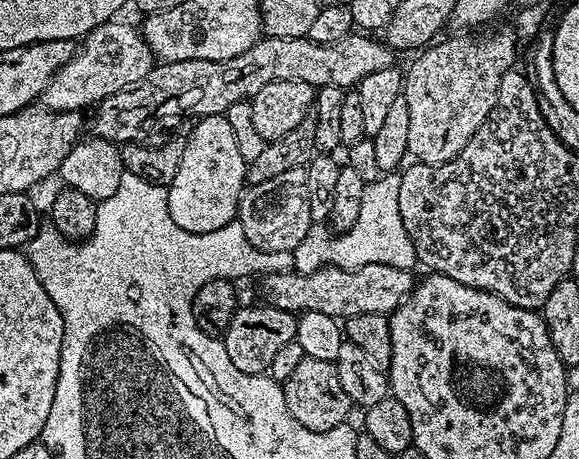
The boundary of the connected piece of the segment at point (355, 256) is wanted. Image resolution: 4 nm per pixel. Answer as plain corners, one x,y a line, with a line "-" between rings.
384,174
380,179
371,181
365,187
362,194
362,207
354,226
343,229
339,234
333,234
324,224
313,224
312,229
298,242
294,254
294,269
297,272
313,272
325,266
334,268
361,268
371,264
382,266
398,266
399,268
411,269
417,263
414,242
410,234
406,234
406,226
402,226
402,213
398,211
398,186
400,185
399,175

